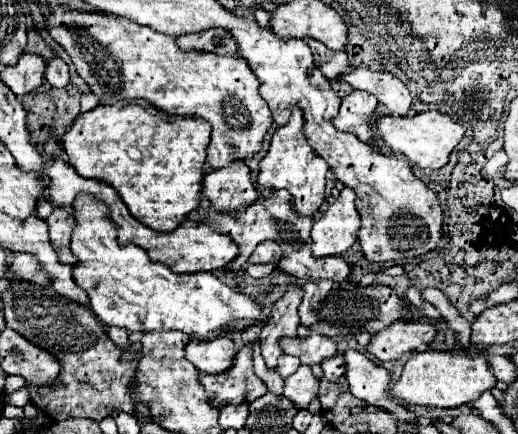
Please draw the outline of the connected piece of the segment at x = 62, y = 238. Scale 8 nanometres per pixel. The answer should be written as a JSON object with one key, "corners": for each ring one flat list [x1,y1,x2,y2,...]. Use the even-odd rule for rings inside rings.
{"corners":[[54,208,52,214,46,218,46,224,50,228,50,242,56,250,64,250,62,252,62,262,64,264,74,264,74,256,68,250,68,242,72,236,72,230,76,226,74,216,66,210,66,208]]}

